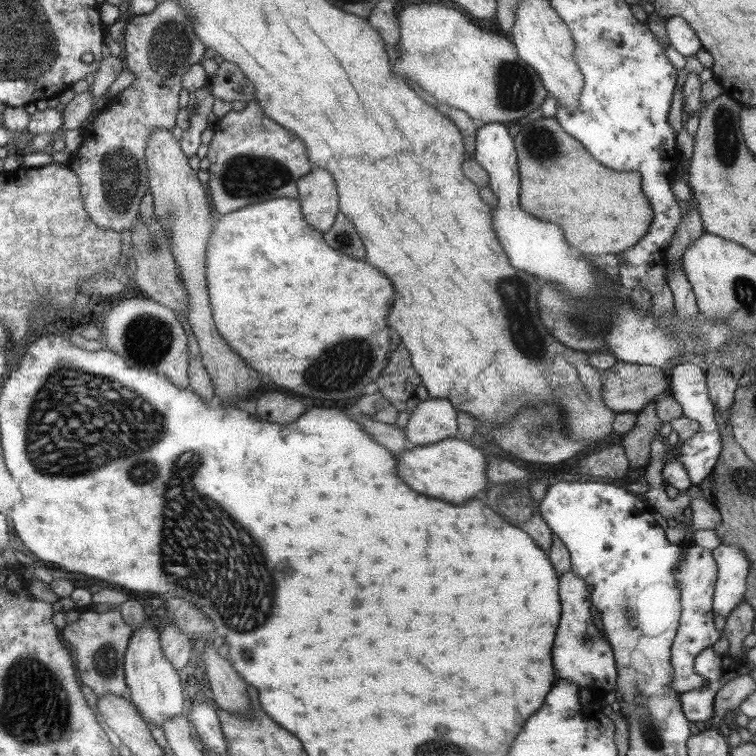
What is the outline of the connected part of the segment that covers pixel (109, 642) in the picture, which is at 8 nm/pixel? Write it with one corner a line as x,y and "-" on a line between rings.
90,608
82,609
75,623
67,624
62,629
64,640
68,641
76,657
76,668
80,672
80,680
84,686
91,688
96,696
114,694
124,697
124,654
128,648
128,640
132,638
132,628
122,620
119,609
107,611
106,614
94,614

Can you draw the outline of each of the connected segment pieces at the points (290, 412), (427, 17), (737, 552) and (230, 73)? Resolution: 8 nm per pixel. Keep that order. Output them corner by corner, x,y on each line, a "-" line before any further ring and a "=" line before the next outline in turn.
266,392
258,398
256,402
258,410
256,416
264,422
276,422
276,424
288,424
298,420
306,408
302,402
286,396
286,394
278,394
278,392
=
414,4
398,14
398,23
400,23
400,40
398,40
398,60
391,65
393,73
417,82
438,102
466,112
478,123
486,125
519,120
541,108
544,99
549,96
548,88
544,87
539,73
527,61
520,60
516,45
510,42
510,38
506,40
502,38
502,34
494,36
482,32
461,11
446,8
442,4
422,4
422,6
=
724,545
713,550
717,562
717,581
713,598
714,615
727,618
747,592
747,576
750,561
738,545
=
223,61
219,65
219,70
216,70
216,74
211,78
208,77
205,84
212,90
214,98
224,102
255,102
256,86
246,78
242,70
230,61

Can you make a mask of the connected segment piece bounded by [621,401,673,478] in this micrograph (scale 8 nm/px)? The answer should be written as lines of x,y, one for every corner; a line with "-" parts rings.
655,401
648,403
646,408
637,414
634,428
623,435
621,444
628,460
628,476
644,476
650,461
650,446
656,436
664,440
673,438
671,426
658,419
655,407

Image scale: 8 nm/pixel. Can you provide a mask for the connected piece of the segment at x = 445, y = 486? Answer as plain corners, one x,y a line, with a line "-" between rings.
448,437
428,445
415,445
400,456
396,468
400,480
404,480
416,492
436,496
438,500
452,500
452,504
464,504
466,500
484,494
488,489
488,470
484,454
460,437

